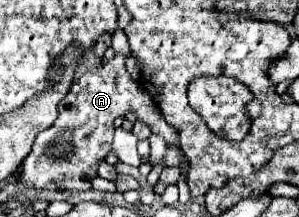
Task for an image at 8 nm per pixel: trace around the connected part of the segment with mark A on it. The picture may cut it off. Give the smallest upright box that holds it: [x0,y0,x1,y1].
[21,53,177,189]

